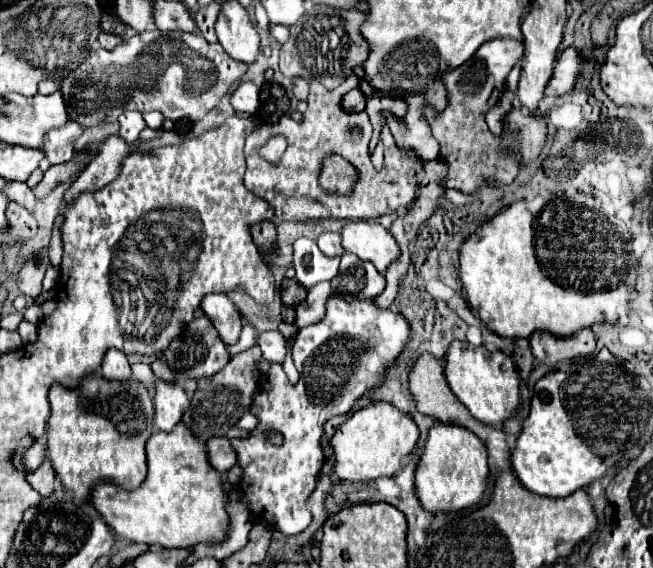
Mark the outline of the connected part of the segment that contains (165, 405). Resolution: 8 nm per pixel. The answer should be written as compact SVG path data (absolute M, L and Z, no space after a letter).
M162 379L156 381L154 393L154 427L160 431L172 431L176 423L180 423L184 411L190 407L188 395L176 383L166 383Z

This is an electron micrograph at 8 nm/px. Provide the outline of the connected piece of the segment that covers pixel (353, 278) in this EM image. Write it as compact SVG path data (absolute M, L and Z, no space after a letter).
M352 253L342 255L340 271L330 281L332 295L340 295L344 299L374 299L384 291L384 275L372 267L372 263L364 263L356 259Z

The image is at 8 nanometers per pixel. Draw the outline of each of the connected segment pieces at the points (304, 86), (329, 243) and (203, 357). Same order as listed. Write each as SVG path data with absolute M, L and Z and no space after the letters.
M300 77L292 79L292 91L294 91L296 99L306 101L306 97L308 97L308 81L306 79L300 79Z
M326 231L326 233L322 233L318 239L316 239L316 245L320 247L320 251L324 253L324 255L342 255L344 253L344 249L340 247L340 233L330 233L330 231Z
M206 315L190 321L184 327L184 331L162 351L162 359L166 359L168 367L174 373L184 375L188 379L212 377L212 375L216 375L216 371L220 371L220 367L224 367L230 361L228 351L226 351L226 345L222 343L216 327L212 325L212 321Z

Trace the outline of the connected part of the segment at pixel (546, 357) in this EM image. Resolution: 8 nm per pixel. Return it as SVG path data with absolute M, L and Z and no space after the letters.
M588 327L576 331L570 337L554 337L548 331L536 331L530 337L530 349L538 361L552 365L560 359L592 355L596 349L596 339Z

